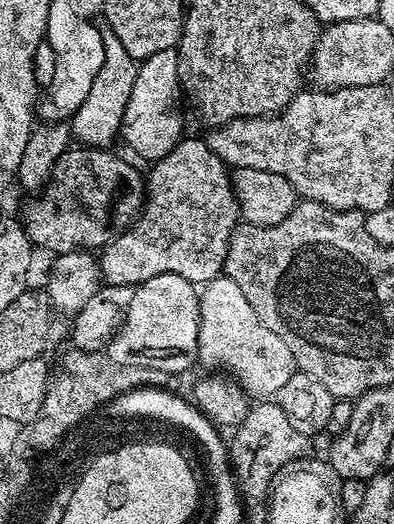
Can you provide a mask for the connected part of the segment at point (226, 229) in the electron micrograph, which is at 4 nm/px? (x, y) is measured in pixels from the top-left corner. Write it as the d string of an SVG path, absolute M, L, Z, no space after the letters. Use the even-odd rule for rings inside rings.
M183 137L167 155L150 166L145 175L146 200L142 213L124 233L116 236L100 250L103 279L111 286L136 287L152 276L175 274L195 284L205 284L223 273L230 247L230 238L240 225L238 201L234 195L231 171L212 152L201 137Z

